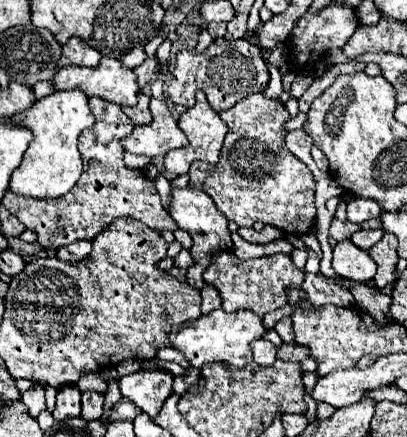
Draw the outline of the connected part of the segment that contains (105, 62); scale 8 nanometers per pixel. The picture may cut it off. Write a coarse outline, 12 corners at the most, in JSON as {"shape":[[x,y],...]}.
{"shape":[[114,57],[98,67],[62,67],[56,89],[82,89],[118,105],[136,105],[138,81]]}

